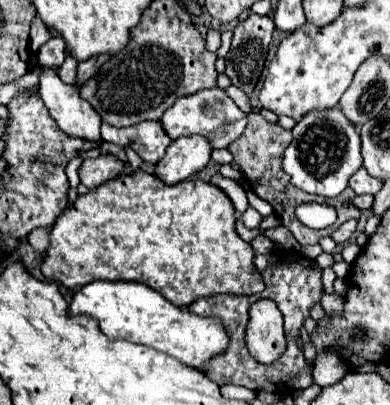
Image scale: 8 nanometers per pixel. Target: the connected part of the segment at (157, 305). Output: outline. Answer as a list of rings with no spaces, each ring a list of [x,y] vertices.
[[[92,282],[80,288],[72,304],[68,306],[68,316],[84,314],[94,318],[104,336],[110,340],[128,340],[136,344],[146,344],[158,352],[164,352],[182,364],[202,370],[204,364],[226,350],[228,336],[220,320],[202,318],[188,310],[182,310],[162,298],[156,290],[142,282]]]

